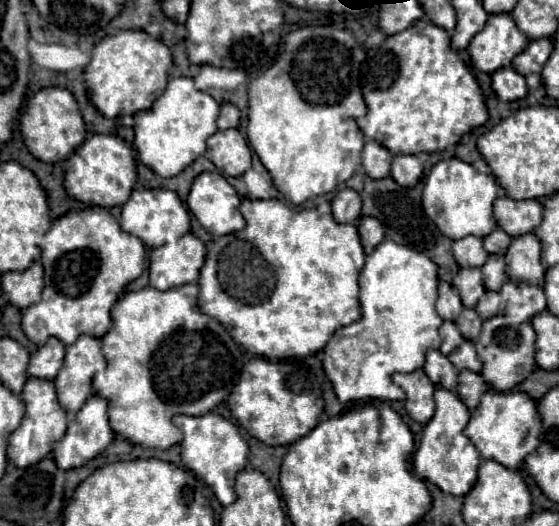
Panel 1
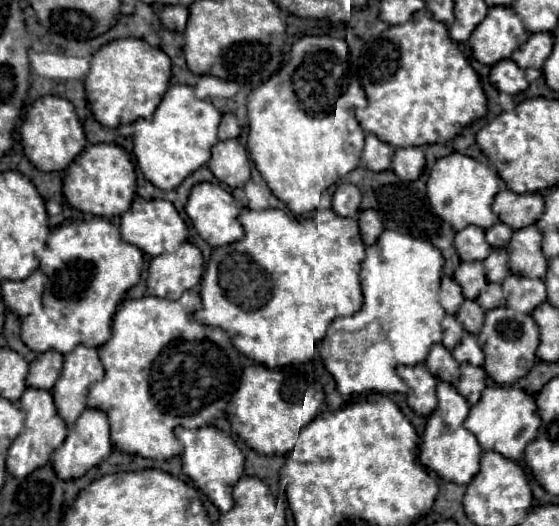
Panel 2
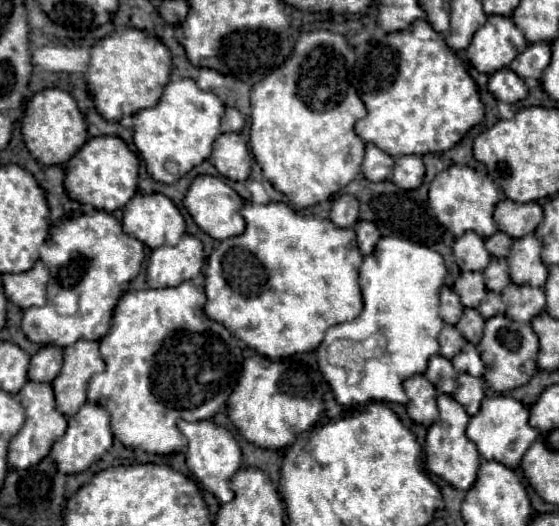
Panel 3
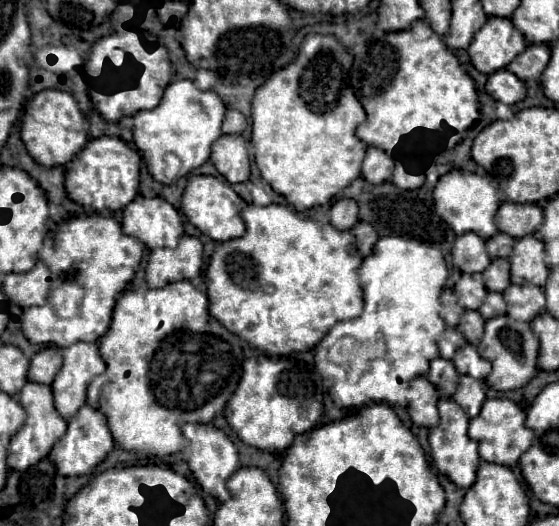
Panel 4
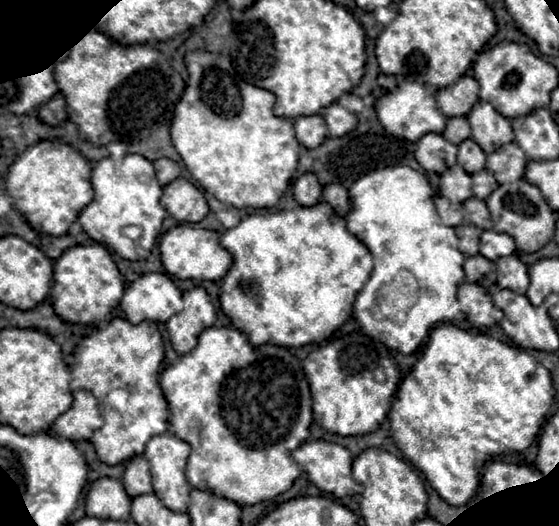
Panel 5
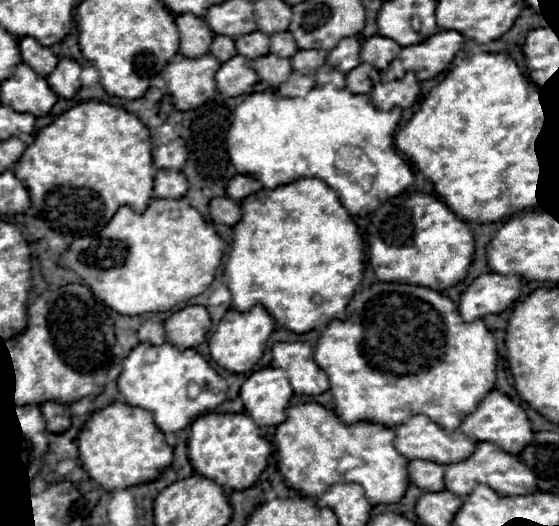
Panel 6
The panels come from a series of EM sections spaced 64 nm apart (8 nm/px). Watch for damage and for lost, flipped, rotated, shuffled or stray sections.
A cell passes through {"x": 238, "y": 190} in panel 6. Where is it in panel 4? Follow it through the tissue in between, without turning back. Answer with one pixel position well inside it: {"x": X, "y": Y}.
{"x": 366, "y": 236}

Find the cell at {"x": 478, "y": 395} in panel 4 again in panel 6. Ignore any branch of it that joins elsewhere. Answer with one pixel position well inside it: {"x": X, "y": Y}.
{"x": 377, "y": 49}

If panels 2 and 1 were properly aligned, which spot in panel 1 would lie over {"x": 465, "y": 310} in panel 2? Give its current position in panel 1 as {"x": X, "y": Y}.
{"x": 464, "y": 318}

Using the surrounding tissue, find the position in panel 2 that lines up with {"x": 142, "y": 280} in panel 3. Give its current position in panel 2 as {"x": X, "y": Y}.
{"x": 141, "y": 288}

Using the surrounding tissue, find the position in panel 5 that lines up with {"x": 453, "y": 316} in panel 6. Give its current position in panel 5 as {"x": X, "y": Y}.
{"x": 295, "y": 443}

